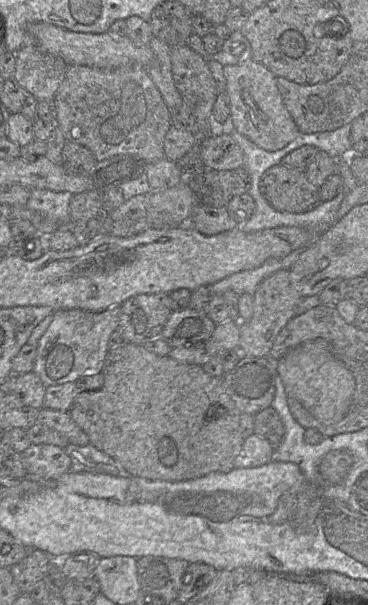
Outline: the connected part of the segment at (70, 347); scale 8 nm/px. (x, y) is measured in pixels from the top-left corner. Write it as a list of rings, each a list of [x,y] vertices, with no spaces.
[[[119,308],[101,312],[62,309],[52,313],[52,321],[39,339],[33,372],[46,386],[76,382],[92,372],[102,372],[111,334],[118,330]]]

